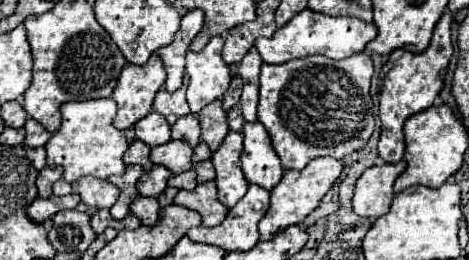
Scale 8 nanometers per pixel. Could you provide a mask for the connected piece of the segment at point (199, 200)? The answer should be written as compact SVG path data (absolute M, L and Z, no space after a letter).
M215 181L201 183L193 191L179 191L175 197L175 203L201 213L205 227L219 225L227 215L227 207L221 205L217 199Z

